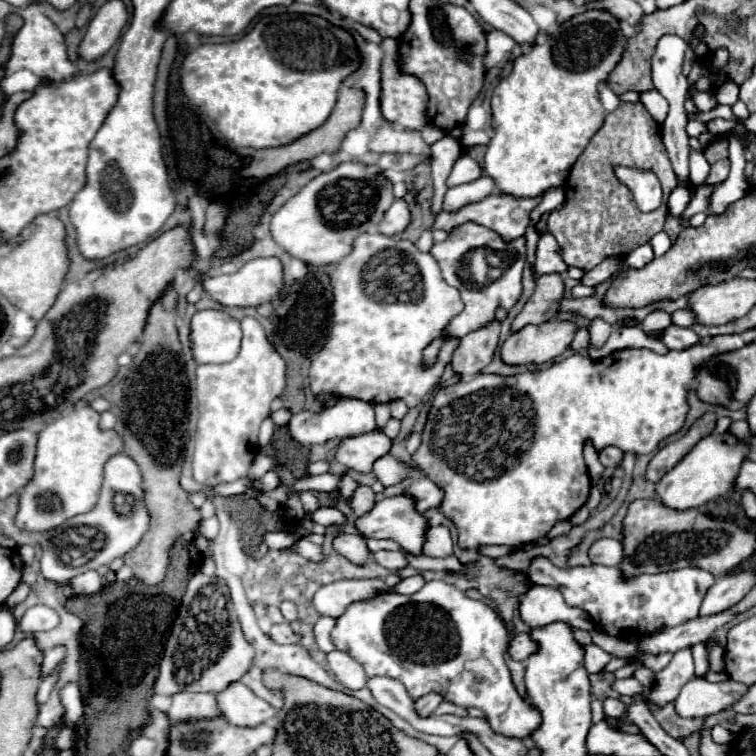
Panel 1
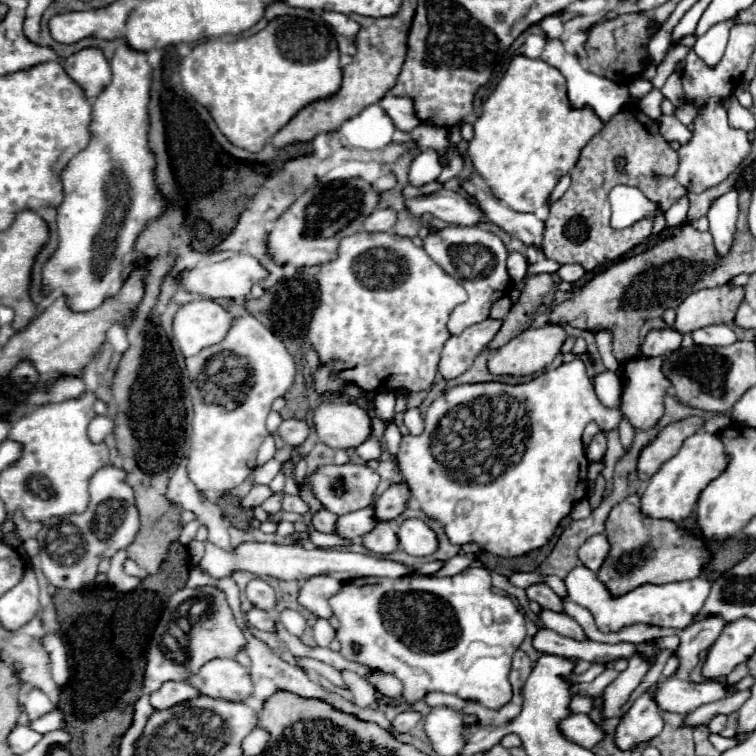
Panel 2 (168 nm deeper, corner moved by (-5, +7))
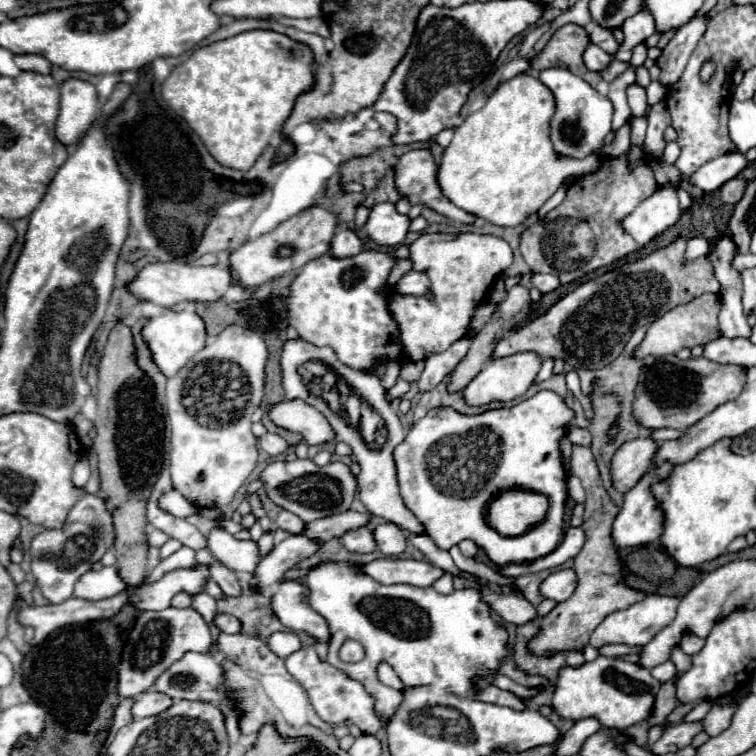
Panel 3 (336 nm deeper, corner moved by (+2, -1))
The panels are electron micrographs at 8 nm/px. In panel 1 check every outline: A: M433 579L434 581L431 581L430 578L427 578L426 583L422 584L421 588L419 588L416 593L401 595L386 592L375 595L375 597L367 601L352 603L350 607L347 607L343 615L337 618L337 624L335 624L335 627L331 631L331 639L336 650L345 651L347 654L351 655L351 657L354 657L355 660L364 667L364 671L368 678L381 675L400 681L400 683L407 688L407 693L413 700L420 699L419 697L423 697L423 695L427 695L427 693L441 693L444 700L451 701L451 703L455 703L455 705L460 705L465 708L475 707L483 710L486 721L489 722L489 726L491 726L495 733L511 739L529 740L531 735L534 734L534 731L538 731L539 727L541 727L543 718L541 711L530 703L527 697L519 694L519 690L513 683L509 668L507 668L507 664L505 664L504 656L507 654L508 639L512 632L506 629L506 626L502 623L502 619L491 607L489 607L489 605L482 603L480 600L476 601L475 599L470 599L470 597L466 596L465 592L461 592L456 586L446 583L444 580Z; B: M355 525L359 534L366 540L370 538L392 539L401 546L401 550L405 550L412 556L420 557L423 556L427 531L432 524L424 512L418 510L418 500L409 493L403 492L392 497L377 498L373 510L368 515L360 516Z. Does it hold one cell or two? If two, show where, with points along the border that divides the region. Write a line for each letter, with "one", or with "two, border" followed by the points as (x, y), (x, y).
A: one
B: one

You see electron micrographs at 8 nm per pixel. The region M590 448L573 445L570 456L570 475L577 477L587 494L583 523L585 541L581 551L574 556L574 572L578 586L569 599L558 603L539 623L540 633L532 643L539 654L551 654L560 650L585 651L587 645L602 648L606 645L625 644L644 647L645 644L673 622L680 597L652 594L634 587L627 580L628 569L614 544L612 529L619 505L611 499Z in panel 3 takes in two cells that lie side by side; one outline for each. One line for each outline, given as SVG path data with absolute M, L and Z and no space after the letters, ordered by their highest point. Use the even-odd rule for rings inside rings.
M573 445L570 456L569 474L582 482L587 494L583 523L580 526L584 530L585 541L581 551L574 556L573 566L574 572L577 572L578 586L569 599L558 603L541 619L540 633L532 643L532 649L539 654L551 654L560 650L577 650L580 653L585 651L585 647L589 645L591 633L609 614L623 610L648 596L647 591L634 587L627 580L629 571L624 565L612 536L613 523L617 518L619 505L607 493L591 451L590 448Z
M648 593L647 598L637 601L623 610L617 610L601 621L591 633L589 645L595 648L602 648L602 646L610 644L644 647L665 626L673 622L680 602L680 597L677 596Z

